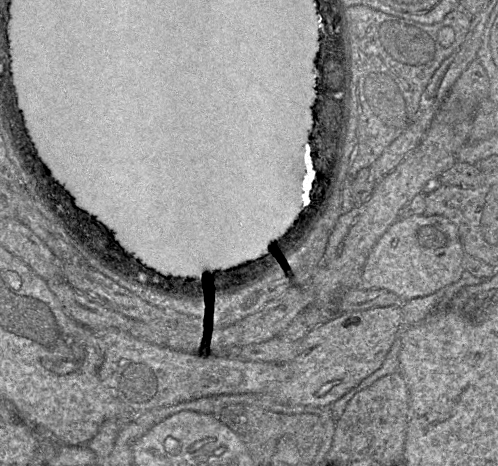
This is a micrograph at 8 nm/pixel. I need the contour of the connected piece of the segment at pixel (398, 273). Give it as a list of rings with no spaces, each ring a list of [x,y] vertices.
[[[441,215],[398,218],[372,248],[357,287],[386,289],[404,301],[430,295],[460,280],[465,255],[458,229]]]

